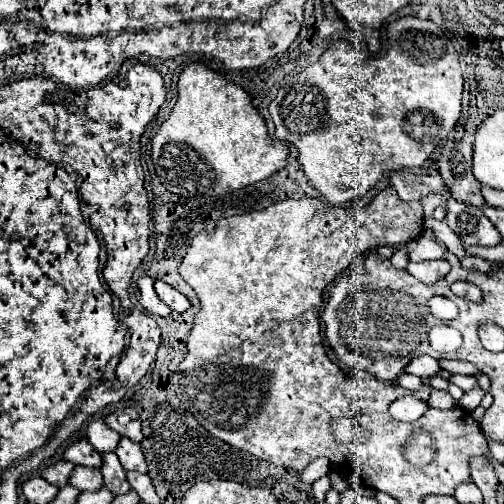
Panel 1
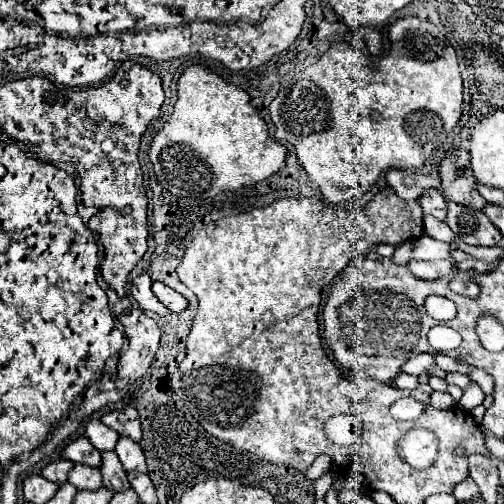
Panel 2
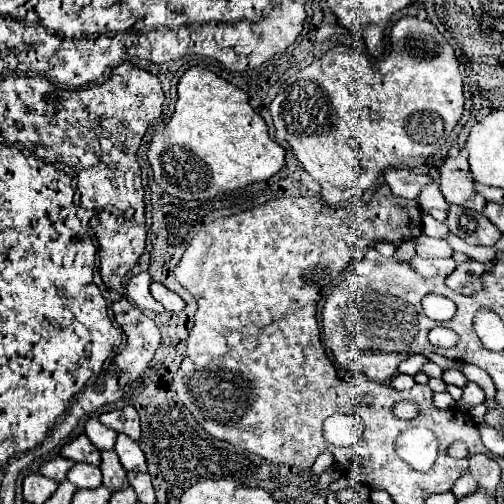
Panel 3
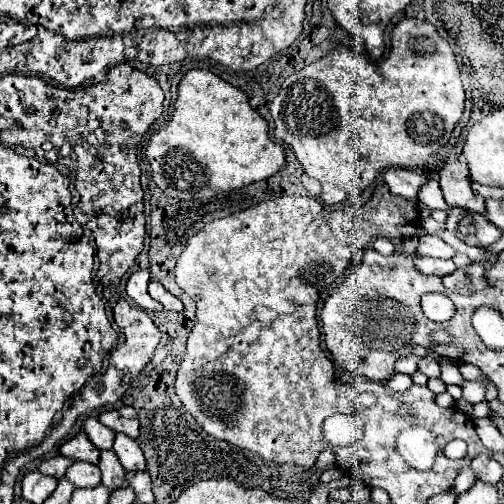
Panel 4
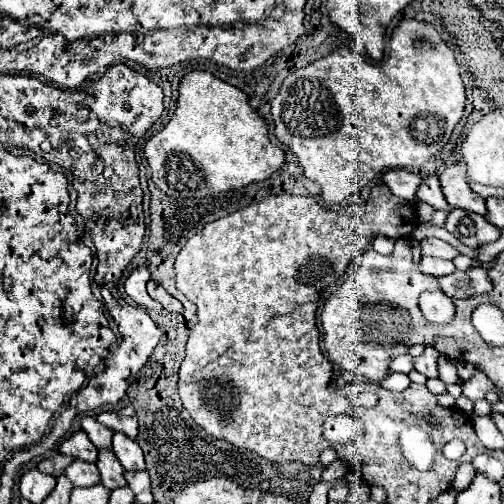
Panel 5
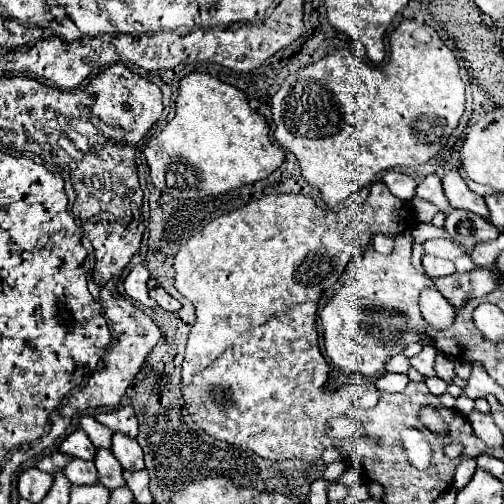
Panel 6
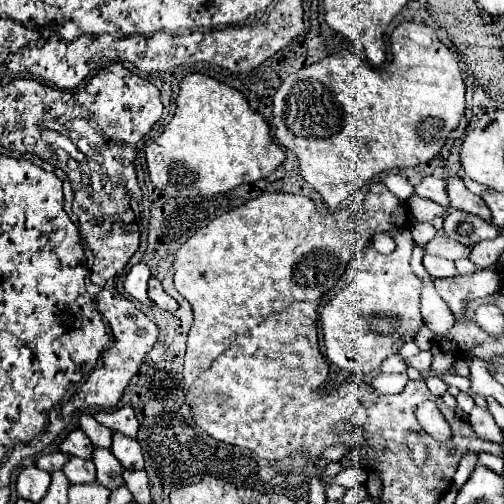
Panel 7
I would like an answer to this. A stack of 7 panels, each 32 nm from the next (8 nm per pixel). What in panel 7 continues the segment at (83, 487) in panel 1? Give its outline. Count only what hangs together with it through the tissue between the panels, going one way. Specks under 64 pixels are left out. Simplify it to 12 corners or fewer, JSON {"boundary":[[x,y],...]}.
{"boundary":[[70,458],[62,472],[72,484],[96,482],[92,460]]}

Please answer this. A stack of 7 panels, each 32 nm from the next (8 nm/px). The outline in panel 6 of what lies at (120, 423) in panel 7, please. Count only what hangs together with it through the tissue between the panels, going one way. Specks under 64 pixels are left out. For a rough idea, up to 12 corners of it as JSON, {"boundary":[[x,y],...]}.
{"boundary":[[132,406],[98,414],[96,420],[112,432],[130,438],[138,434]]}

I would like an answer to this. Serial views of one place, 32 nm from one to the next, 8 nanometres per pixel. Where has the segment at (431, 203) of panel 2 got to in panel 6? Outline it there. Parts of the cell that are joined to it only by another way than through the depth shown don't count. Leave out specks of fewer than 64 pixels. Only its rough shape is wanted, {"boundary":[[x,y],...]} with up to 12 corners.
{"boundary":[[434,174],[418,184],[416,196],[436,204],[442,212],[452,210],[444,200],[440,178]]}

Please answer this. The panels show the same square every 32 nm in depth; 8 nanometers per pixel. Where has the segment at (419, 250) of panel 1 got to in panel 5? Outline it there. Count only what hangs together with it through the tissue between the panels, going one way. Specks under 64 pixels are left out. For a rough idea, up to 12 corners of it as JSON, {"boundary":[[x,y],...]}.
{"boundary":[[440,238],[420,242],[422,256],[452,260],[458,250]]}

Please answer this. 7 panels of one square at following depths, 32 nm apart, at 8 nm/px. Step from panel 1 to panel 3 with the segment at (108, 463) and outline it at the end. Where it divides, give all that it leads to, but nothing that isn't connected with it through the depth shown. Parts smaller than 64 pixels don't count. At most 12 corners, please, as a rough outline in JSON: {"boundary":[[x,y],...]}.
{"boundary":[[114,450],[102,452],[102,484],[126,490],[126,470]]}

